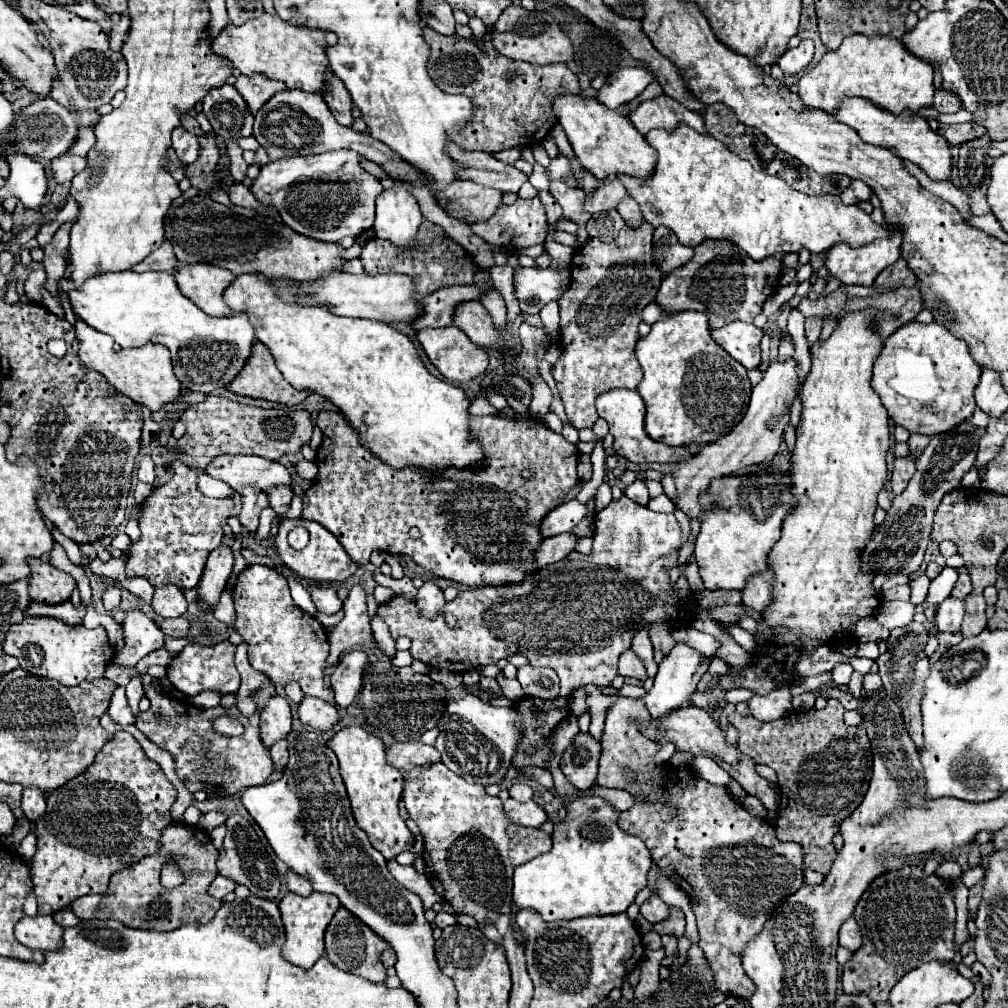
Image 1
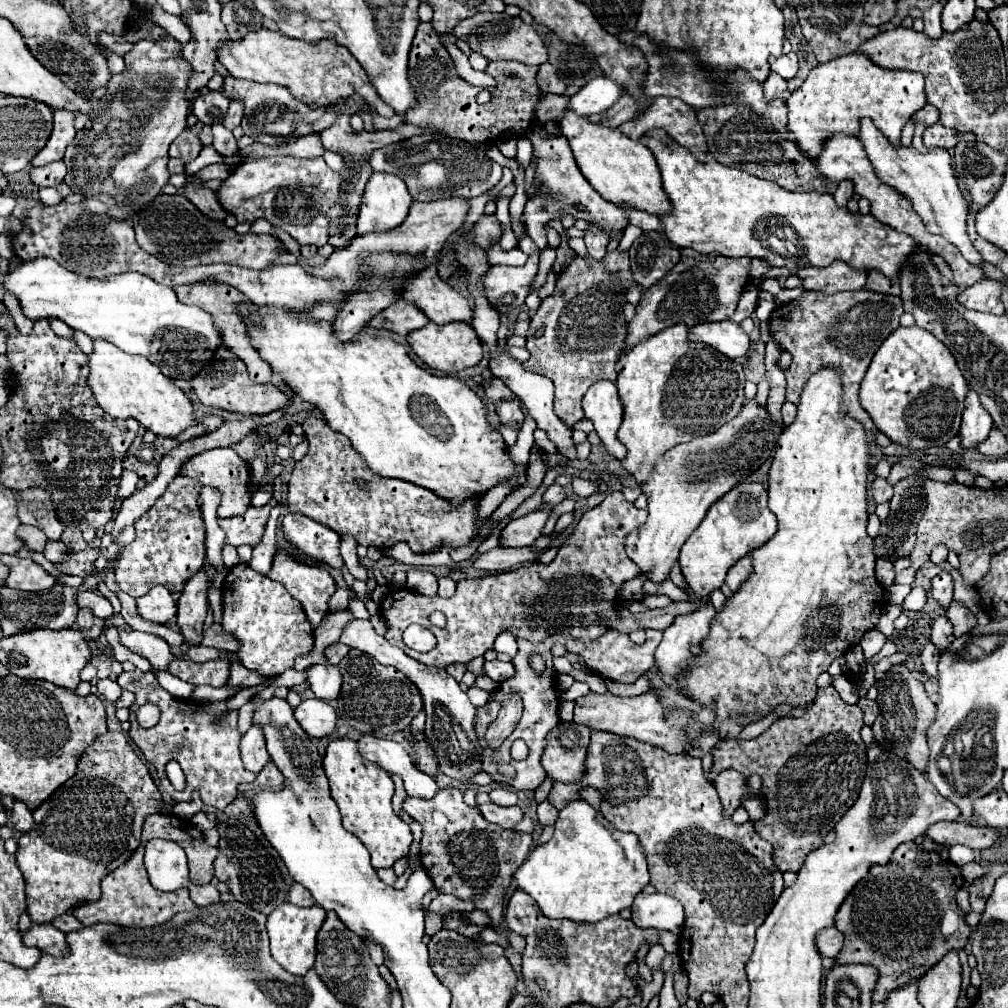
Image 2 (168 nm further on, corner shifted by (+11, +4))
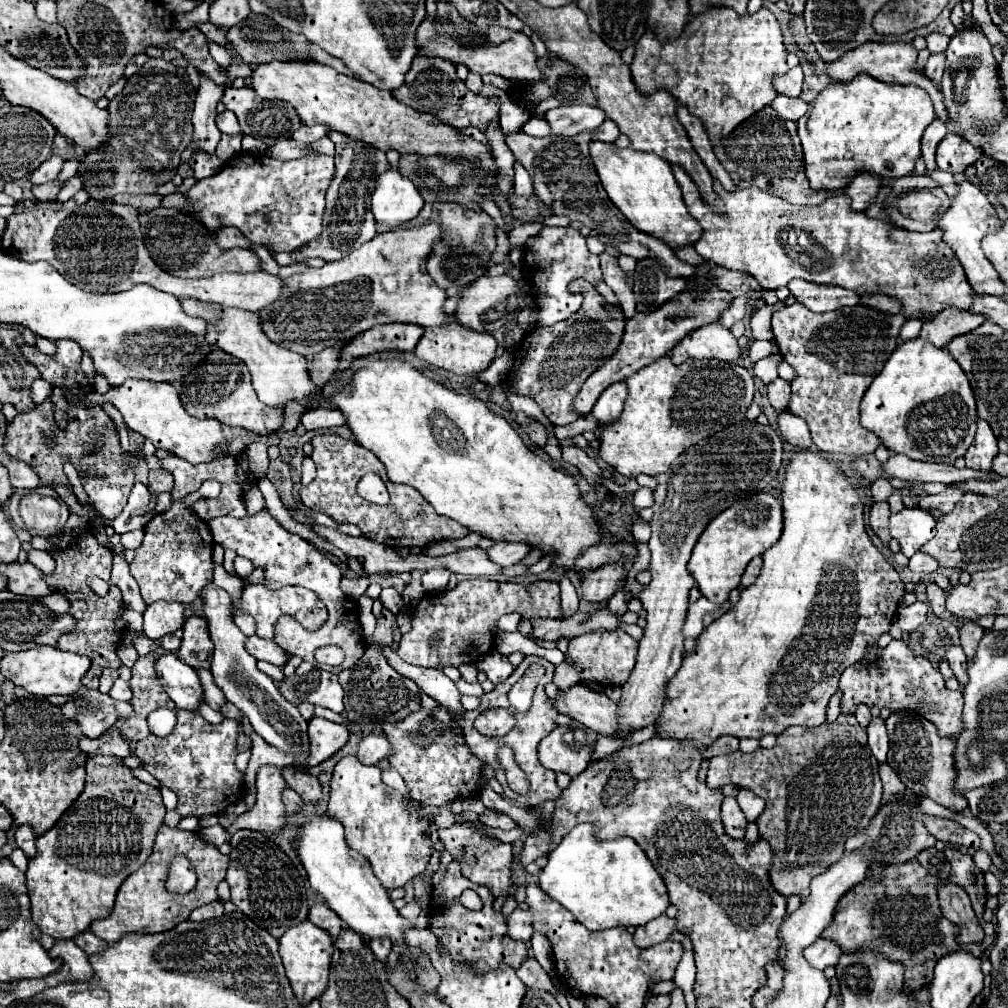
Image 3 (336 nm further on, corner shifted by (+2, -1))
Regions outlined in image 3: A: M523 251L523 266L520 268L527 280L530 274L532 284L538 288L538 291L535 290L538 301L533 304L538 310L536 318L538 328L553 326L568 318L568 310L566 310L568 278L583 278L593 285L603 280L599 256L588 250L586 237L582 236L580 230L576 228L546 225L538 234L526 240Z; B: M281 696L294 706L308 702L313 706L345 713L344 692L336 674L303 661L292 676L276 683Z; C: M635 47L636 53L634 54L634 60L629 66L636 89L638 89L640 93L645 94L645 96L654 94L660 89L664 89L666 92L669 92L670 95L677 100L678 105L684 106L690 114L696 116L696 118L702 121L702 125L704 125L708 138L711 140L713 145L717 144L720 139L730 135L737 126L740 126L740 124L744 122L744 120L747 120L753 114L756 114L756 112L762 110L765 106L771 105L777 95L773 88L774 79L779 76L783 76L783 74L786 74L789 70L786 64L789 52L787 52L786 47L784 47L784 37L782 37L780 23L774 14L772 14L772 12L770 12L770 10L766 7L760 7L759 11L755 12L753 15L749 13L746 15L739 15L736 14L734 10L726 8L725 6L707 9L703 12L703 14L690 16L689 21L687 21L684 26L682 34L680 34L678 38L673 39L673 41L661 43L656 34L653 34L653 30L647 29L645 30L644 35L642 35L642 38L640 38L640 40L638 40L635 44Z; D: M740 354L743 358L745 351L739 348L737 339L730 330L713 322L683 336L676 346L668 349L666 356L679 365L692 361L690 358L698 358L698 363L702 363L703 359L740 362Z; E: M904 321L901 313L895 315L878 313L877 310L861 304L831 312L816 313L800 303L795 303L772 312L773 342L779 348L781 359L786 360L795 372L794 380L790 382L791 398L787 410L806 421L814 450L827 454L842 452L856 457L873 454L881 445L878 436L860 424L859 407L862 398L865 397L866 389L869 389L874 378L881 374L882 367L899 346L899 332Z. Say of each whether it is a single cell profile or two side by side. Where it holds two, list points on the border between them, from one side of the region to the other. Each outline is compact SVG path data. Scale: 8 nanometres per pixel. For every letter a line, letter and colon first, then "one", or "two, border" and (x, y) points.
A: one
B: one
C: one
D: one
E: one

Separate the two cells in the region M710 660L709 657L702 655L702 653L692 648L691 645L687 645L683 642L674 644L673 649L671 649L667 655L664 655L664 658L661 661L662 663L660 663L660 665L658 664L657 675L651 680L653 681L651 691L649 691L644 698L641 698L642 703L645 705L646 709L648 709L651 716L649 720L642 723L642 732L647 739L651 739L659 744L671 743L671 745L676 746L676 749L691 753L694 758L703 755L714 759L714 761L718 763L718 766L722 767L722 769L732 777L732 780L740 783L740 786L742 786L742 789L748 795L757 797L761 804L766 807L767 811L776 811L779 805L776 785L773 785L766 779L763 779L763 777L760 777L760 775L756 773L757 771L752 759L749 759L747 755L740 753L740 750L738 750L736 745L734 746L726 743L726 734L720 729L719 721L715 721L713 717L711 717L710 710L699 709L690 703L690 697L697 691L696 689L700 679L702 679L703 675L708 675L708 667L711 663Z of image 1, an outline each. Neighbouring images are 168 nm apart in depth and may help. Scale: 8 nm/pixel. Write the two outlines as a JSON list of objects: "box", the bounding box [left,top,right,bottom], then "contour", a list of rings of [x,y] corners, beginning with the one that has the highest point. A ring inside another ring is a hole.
[{"box":[641,642,710,719],"contour":[[[683,642],[675,643],[673,649],[667,655],[664,655],[662,663],[658,664],[657,675],[651,680],[653,681],[651,691],[644,698],[641,698],[642,703],[650,712],[651,718],[658,719],[667,716],[667,713],[687,706],[691,702],[690,697],[697,691],[700,679],[702,679],[703,675],[708,675],[710,660],[709,657],[702,655],[691,645]]]},{"box":[641,703,779,811],"contour":[[[691,703],[684,708],[676,709],[667,716],[658,719],[649,718],[641,725],[642,732],[647,739],[655,743],[671,743],[676,749],[691,753],[694,758],[700,755],[714,759],[718,766],[722,767],[732,780],[737,781],[742,789],[750,796],[757,797],[767,811],[776,811],[779,805],[778,790],[776,785],[771,784],[756,773],[755,764],[747,755],[743,755],[735,745],[726,743],[726,734],[719,727],[719,721],[711,717],[710,710],[695,707]]]}]

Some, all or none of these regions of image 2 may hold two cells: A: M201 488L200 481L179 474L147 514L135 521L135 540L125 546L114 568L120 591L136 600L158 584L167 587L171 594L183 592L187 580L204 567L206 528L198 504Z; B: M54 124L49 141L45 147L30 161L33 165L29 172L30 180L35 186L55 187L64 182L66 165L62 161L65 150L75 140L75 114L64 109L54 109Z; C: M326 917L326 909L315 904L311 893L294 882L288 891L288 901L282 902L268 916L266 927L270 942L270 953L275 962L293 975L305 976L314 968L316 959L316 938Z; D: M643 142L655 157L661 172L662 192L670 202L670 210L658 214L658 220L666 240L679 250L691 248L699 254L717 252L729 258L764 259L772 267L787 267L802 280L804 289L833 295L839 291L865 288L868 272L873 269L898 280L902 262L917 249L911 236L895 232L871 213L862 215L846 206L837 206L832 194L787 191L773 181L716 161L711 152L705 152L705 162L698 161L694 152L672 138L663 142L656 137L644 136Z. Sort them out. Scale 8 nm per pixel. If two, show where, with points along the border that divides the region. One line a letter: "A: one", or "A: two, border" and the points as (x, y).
A: one
B: two, border (61, 160), (55, 159), (42, 165), (33, 166)
C: two, border (288, 901), (298, 906), (314, 904)
D: two, border (867, 272), (839, 258), (825, 266), (805, 265), (799, 268), (796, 273)

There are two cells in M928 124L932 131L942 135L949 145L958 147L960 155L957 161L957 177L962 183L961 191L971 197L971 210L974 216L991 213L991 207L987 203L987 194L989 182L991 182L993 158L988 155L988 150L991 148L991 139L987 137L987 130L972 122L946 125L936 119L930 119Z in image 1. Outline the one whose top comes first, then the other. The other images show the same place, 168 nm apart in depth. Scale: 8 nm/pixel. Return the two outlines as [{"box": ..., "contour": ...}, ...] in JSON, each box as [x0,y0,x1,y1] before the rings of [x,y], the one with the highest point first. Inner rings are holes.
[{"box":[928,119,987,146],"contour":[[[936,119],[928,120],[928,124],[934,133],[938,133],[948,141],[951,146],[960,146],[964,142],[979,139],[987,134],[987,130],[976,123],[962,123],[946,125]]]},{"box":[957,134,993,215],"contour":[[[984,134],[979,139],[964,142],[958,146],[957,177],[962,183],[961,191],[971,197],[971,210],[976,215],[991,213],[987,203],[993,158],[988,155],[991,139]]]}]

